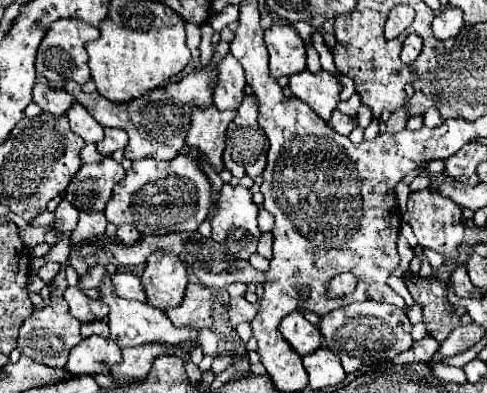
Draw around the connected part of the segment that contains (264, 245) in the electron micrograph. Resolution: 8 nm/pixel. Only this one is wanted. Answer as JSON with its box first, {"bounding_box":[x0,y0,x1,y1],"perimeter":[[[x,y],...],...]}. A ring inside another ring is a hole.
{"bounding_box":[257,232,273,258],"perimeter":[[[263,232],[261,240],[259,240],[259,246],[257,246],[257,252],[263,254],[265,258],[271,258],[271,246],[273,246],[273,234],[271,232]]]}

